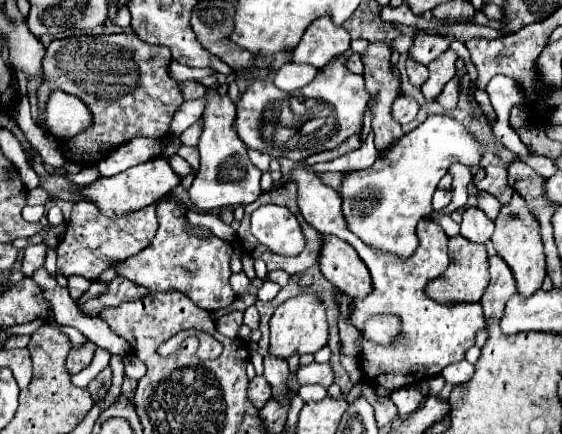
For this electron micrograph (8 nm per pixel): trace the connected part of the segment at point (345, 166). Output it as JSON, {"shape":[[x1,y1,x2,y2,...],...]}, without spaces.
{"shape":[[371,131,361,146,334,160,308,165,301,163,302,167,311,172,350,172,364,170,371,167,376,158,377,150,374,144,374,133]]}

